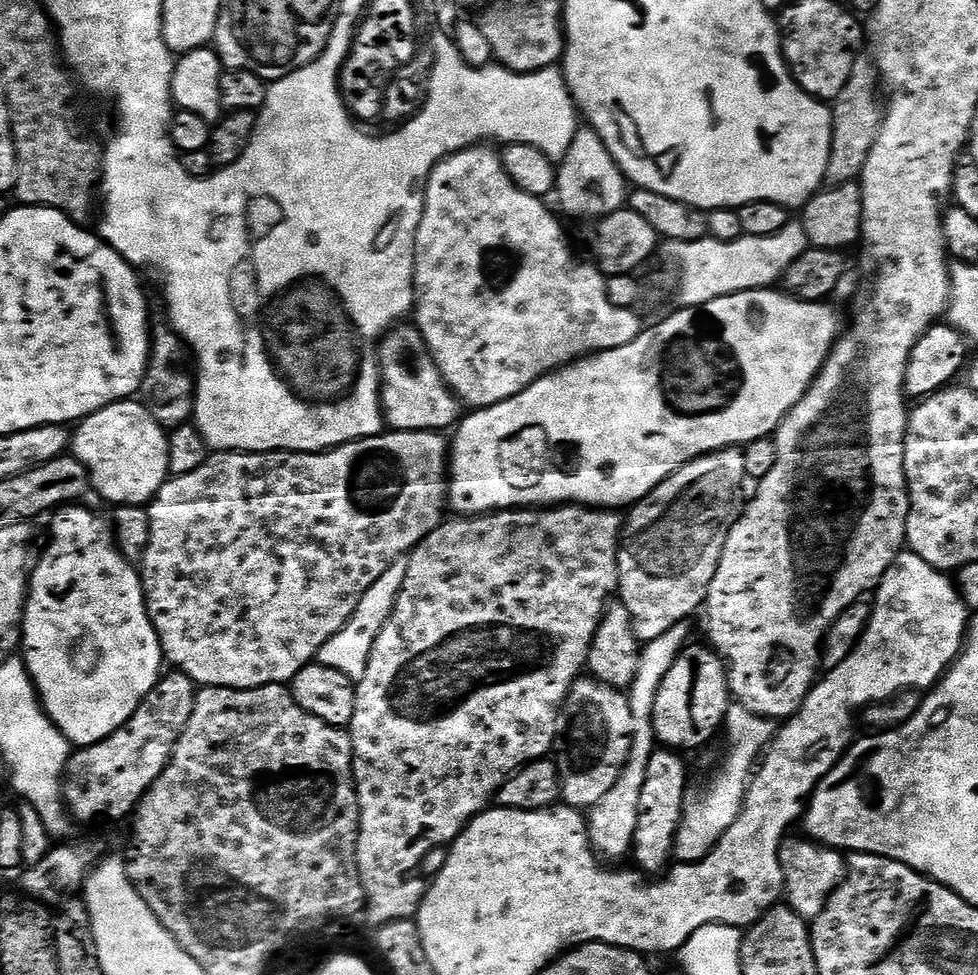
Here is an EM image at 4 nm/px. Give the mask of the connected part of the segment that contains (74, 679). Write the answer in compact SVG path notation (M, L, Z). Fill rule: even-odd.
M84 506L61 507L51 517L51 519L53 518L52 537L49 538L48 544L46 540L43 545L40 559L37 560L36 568L32 571L28 581L28 598L24 605L24 623L22 625L22 659L32 676L38 699L48 717L55 722L56 729L66 737L69 744L89 748L92 744L102 742L110 734L117 732L135 714L140 703L146 698L146 694L150 694L150 690L154 690L154 686L160 681L166 668L166 661L160 639L150 622L150 614L146 610L144 583L140 580L137 565L127 560L116 547L113 525L109 521L107 524L98 513L80 507Z

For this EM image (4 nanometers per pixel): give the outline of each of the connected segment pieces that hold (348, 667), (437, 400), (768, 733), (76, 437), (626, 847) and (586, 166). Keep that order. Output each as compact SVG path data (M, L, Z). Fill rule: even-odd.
M407 559L394 562L394 566L390 566L390 570L386 570L386 574L382 574L382 578L378 578L378 582L374 582L374 586L366 590L366 594L362 594L362 602L358 602L352 619L346 622L346 626L342 626L342 630L338 630L338 634L334 634L334 638L330 638L322 646L318 657L319 663L346 674L346 678L353 682L358 682L362 674L366 674L370 650L374 650L374 642L394 610L396 599L402 590L402 582L406 578L407 565Z
M408 322L389 328L378 345L378 355L384 422L389 429L398 432L440 432L444 428L451 429L461 419L462 405L445 384L419 328Z
M736 702L728 709L726 733L728 732L728 753L724 756L724 765L716 772L716 777L708 784L708 789L689 803L684 809L684 821L680 824L678 837L678 856L681 861L695 862L708 855L712 848L734 826L740 817L744 805L744 795L748 793L748 782L761 759L762 753L772 742L773 721L746 710L743 704Z
M129 398L114 402L110 406L106 406L102 410L98 410L94 414L84 417L83 420L79 421L79 423L75 425L75 428L70 436L71 455L75 456L78 462L82 462L82 466L87 470L88 478L94 492L97 492L102 499L109 500L109 502L112 503L112 506L119 506L121 504L138 504L141 506L147 505L154 499L154 497L157 496L157 494L159 494L160 487L162 487L163 484L170 478L170 473L168 471L168 463L170 462L170 454L168 453L168 432L156 421L155 418L153 418L148 407L145 406L145 404L143 404L143 402L139 399Z
M687 623L674 626L666 630L662 638L654 638L641 647L638 674L626 692L630 710L634 714L634 734L628 761L620 772L618 782L614 782L610 794L606 794L606 798L602 798L602 802L598 802L586 816L588 835L591 836L592 843L601 857L609 856L612 860L620 860L631 853L634 829L638 827L638 802L642 795L642 786L646 782L646 766L650 766L652 753L658 748L656 731L652 725L654 700L658 698L658 686L662 686L662 678L666 678L666 670L674 666L674 662L689 643L688 627Z
M581 127L570 142L570 150L558 161L556 169L555 195L560 195L560 204L568 216L595 222L601 216L608 216L619 208L625 207L630 195L630 184L624 172L614 162L608 147L591 127Z

